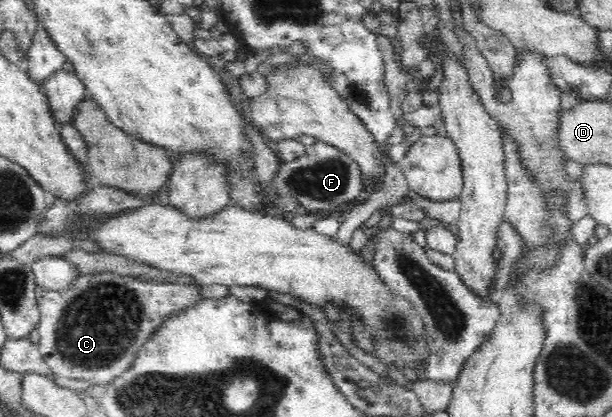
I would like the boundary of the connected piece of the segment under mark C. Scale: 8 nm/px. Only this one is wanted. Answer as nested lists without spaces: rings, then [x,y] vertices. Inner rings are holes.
[[[114,273],[81,274],[79,279],[65,291],[47,291],[36,286],[38,307],[39,351],[55,376],[86,379],[97,385],[111,383],[123,375],[134,362],[141,345],[149,340],[151,333],[161,326],[171,313],[192,306],[201,298],[201,285],[178,283],[147,283],[129,276]]]

